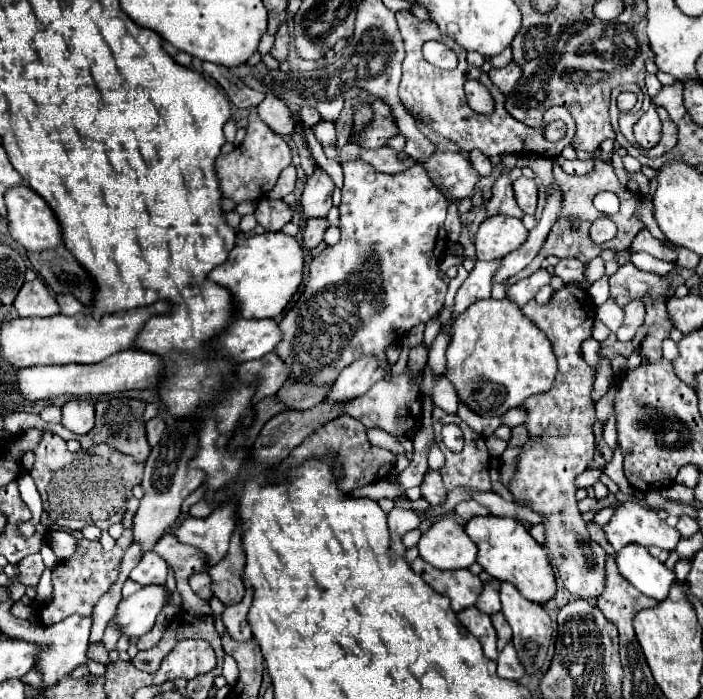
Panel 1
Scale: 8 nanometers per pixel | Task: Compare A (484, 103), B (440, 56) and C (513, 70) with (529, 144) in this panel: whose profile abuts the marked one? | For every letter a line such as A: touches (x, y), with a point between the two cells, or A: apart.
A: touches (474, 109)
B: touches (446, 46)
C: touches (496, 85)

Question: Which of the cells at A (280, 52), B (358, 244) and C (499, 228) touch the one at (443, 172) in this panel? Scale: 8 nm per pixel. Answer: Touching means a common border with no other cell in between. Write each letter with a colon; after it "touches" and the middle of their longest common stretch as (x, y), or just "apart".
A: apart
B: touches (431, 178)
C: apart

